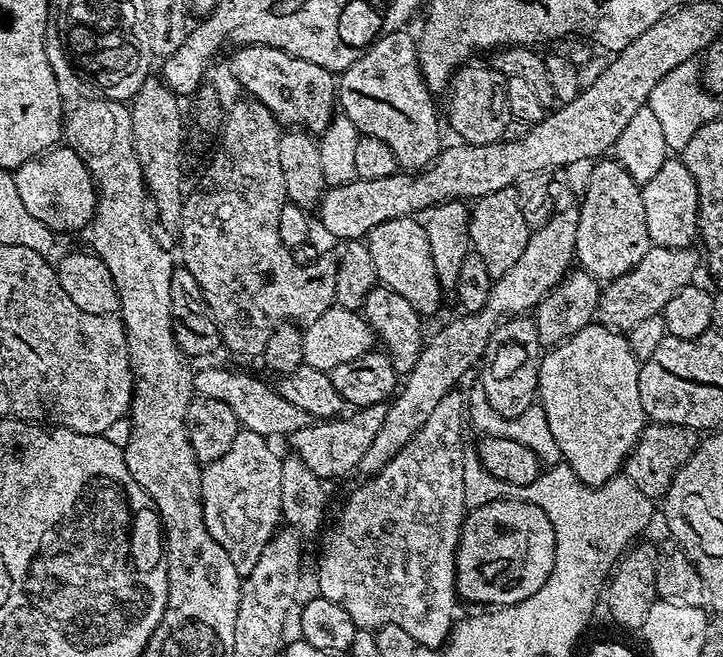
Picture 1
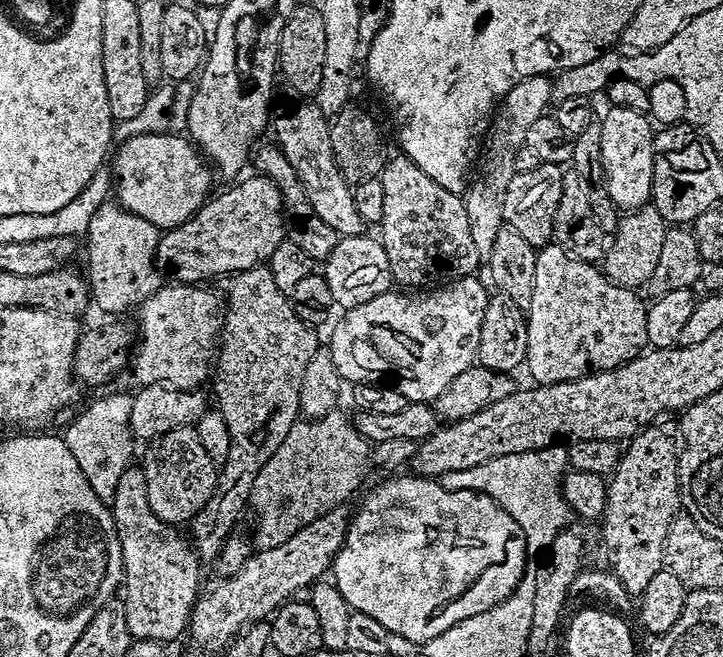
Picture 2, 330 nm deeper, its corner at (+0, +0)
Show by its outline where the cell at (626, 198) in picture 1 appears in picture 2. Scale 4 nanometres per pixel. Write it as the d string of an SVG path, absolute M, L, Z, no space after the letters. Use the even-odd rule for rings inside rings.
M609 107L604 120L599 121L600 143L598 159L604 167L608 196L621 210L631 210L649 203L652 199L655 146L654 124L645 113L628 107Z

